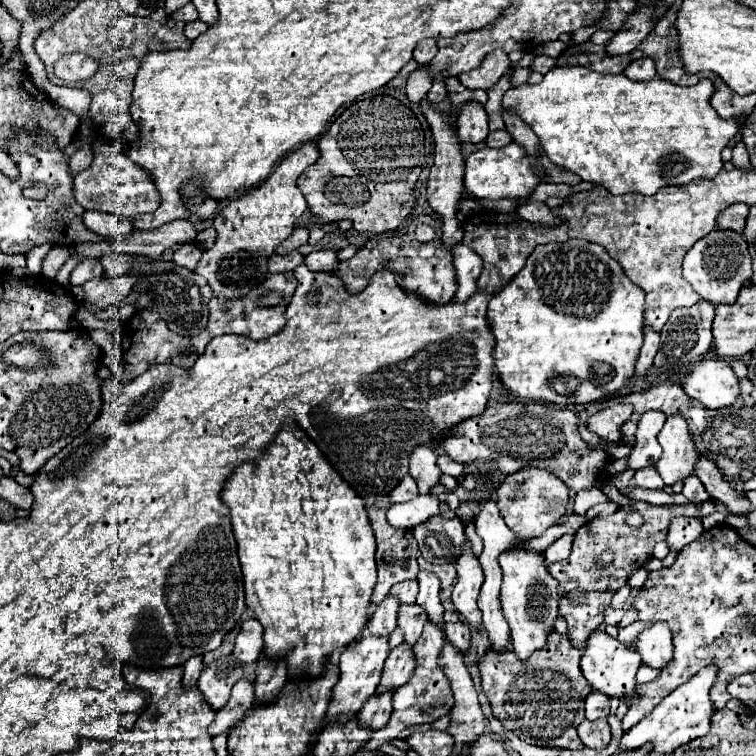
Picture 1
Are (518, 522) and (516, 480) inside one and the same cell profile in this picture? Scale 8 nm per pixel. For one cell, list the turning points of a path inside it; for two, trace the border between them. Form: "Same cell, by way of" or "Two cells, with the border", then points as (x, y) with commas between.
Same cell, by way of (532, 498)

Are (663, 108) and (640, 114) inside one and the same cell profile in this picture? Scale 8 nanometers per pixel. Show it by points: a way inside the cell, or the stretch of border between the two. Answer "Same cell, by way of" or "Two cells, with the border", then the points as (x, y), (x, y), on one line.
Same cell, by way of (653, 115)

